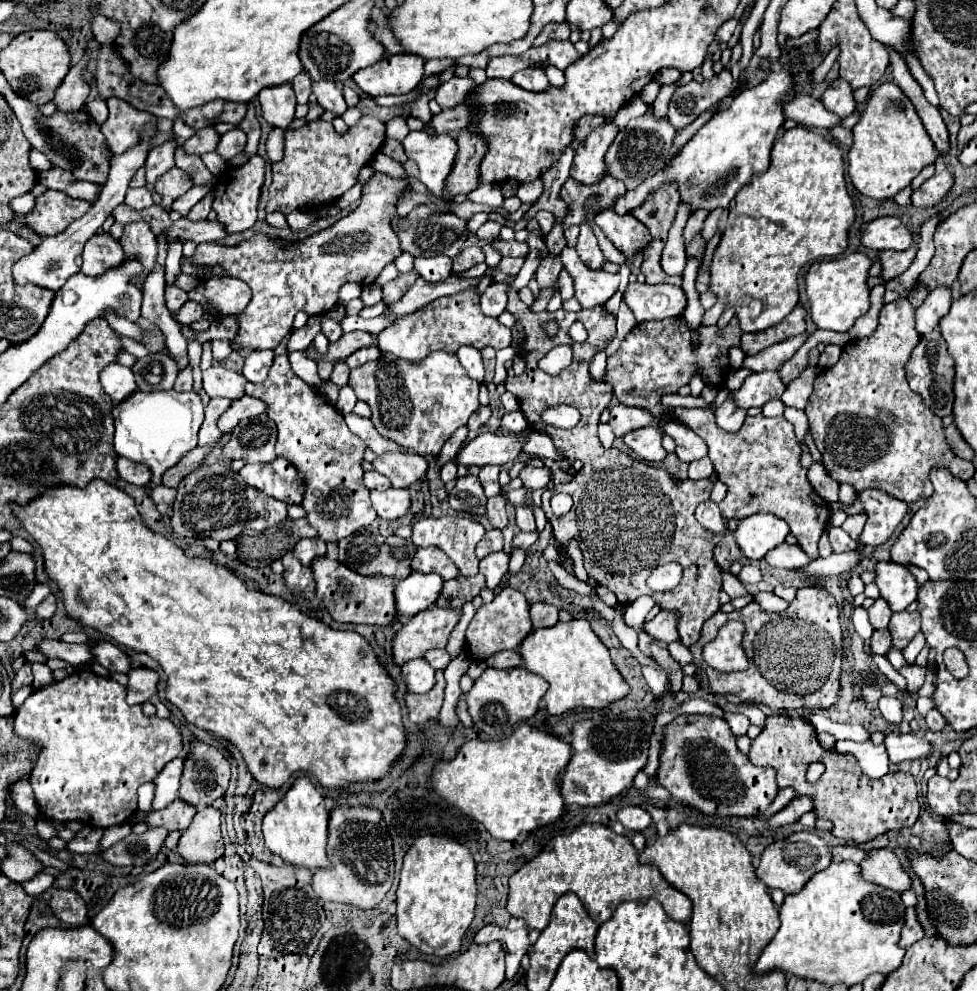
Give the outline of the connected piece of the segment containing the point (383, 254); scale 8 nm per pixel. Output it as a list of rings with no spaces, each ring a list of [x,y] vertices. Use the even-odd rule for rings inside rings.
[[[375,173],[363,187],[359,207],[331,227],[297,241],[273,239],[257,233],[235,247],[199,243],[193,259],[181,259],[181,273],[209,279],[213,277],[211,269],[219,267],[225,277],[237,277],[253,287],[253,297],[245,311],[231,315],[237,321],[237,333],[231,339],[231,347],[237,351],[275,349],[289,333],[297,311],[305,311],[309,315],[327,313],[335,307],[337,293],[343,283],[353,281],[359,285],[371,285],[379,271],[401,255],[399,239],[389,221],[395,215],[395,201],[403,189],[407,189],[405,181]]]

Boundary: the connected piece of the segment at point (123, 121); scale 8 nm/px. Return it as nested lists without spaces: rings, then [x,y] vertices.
[[[107,99],[109,105],[109,119],[101,125],[101,131],[105,135],[107,145],[111,145],[111,151],[115,155],[121,155],[125,151],[129,151],[131,147],[135,147],[140,141],[143,127],[147,123],[156,124],[158,119],[146,111],[138,110],[123,99]]]

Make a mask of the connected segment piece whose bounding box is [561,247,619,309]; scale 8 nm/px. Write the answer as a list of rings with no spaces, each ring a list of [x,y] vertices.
[[[571,247],[561,251],[561,261],[573,277],[575,299],[581,303],[581,307],[589,309],[595,305],[605,305],[619,287],[619,273],[607,273],[603,269],[595,271],[587,267]]]

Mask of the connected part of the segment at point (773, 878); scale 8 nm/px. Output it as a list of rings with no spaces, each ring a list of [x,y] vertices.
[[[797,831],[785,839],[779,839],[771,843],[763,855],[761,863],[757,867],[757,877],[771,889],[781,889],[783,893],[797,893],[801,887],[819,871],[829,867],[831,863],[831,851],[825,841],[821,841],[815,833],[811,831]]]

